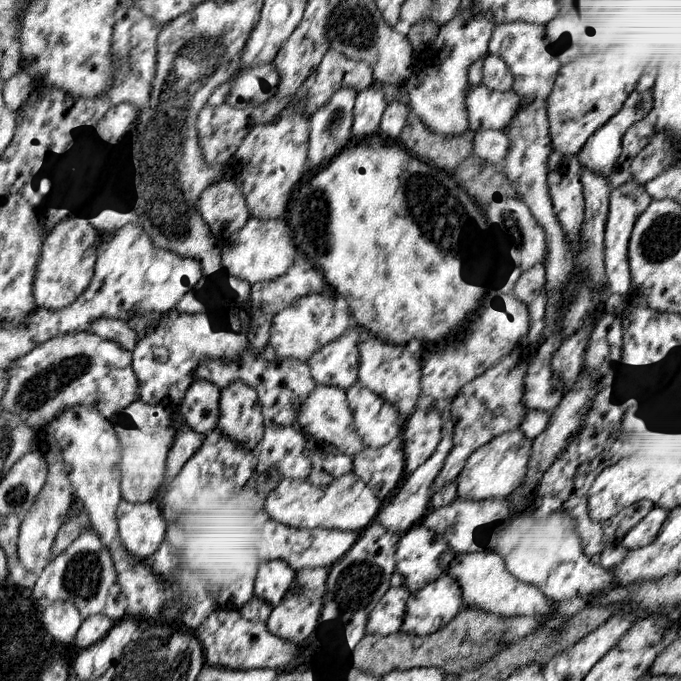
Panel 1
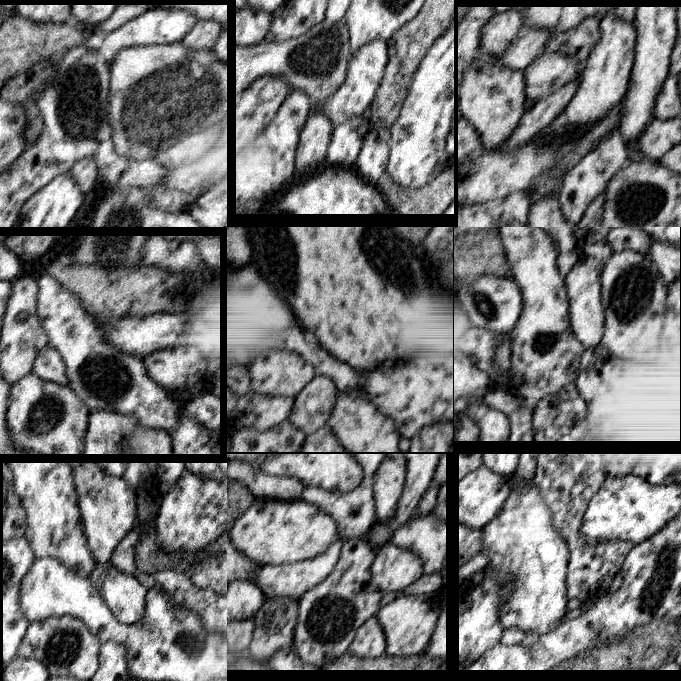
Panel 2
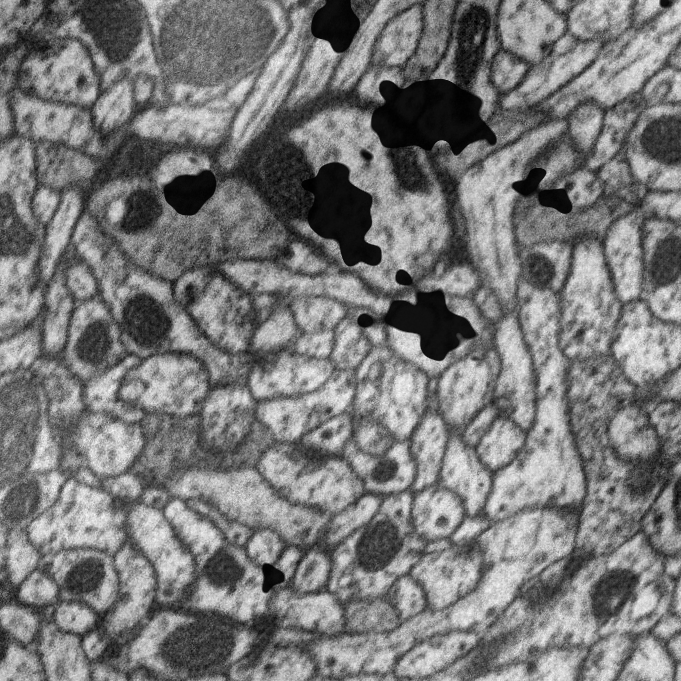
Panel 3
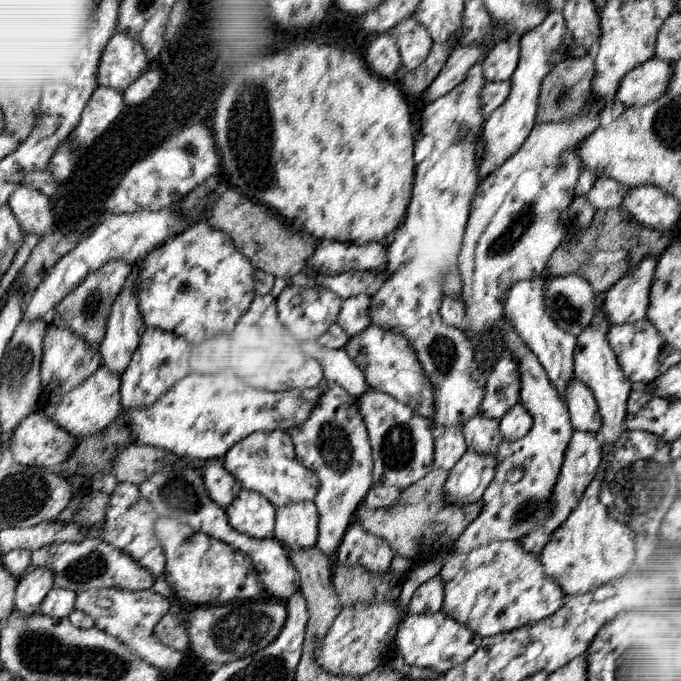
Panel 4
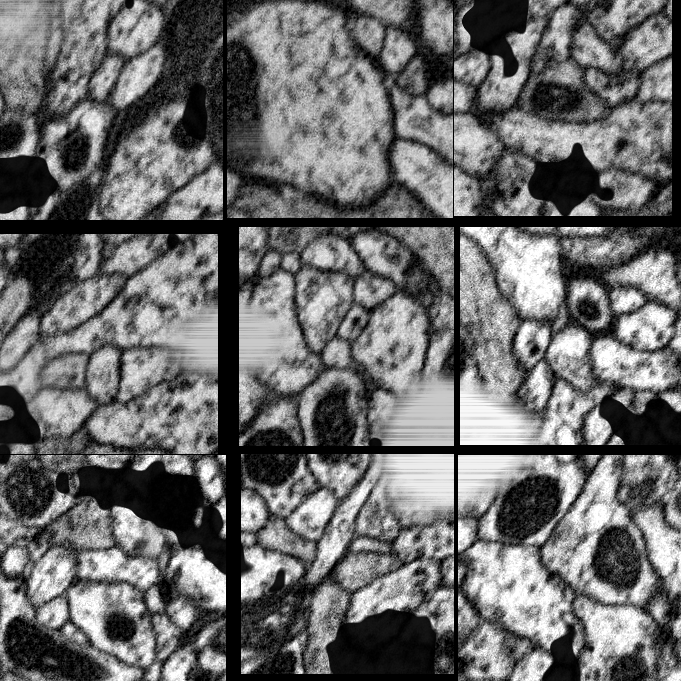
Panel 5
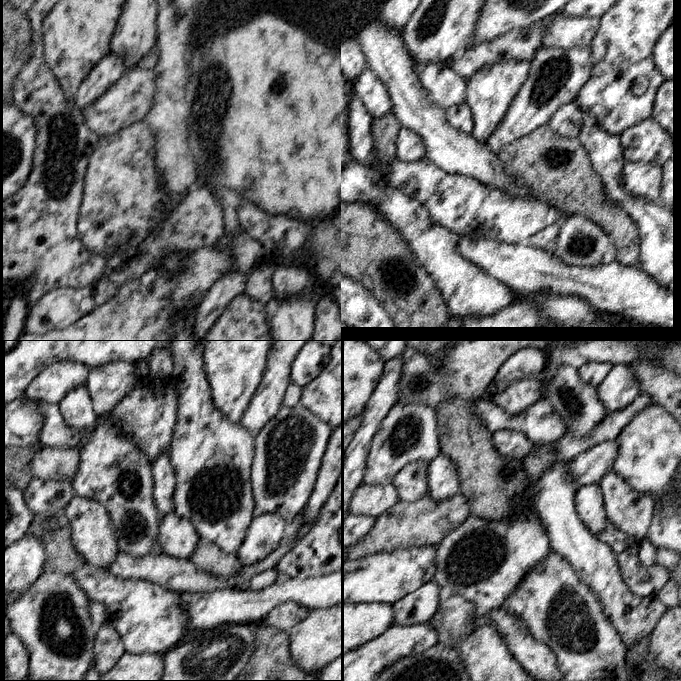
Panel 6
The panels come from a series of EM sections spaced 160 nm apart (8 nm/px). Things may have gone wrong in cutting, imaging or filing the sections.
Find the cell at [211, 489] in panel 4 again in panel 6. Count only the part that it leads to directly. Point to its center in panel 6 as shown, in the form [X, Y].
[164, 473]

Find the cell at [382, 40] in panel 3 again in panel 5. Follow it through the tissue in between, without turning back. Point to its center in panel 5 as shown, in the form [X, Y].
[399, 49]

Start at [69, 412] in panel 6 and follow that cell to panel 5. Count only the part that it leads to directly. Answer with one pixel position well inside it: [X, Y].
[103, 379]

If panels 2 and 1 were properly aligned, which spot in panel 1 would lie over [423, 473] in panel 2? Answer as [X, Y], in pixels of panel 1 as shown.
[453, 440]

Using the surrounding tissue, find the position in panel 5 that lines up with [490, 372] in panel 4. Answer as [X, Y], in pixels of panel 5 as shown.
[495, 357]

